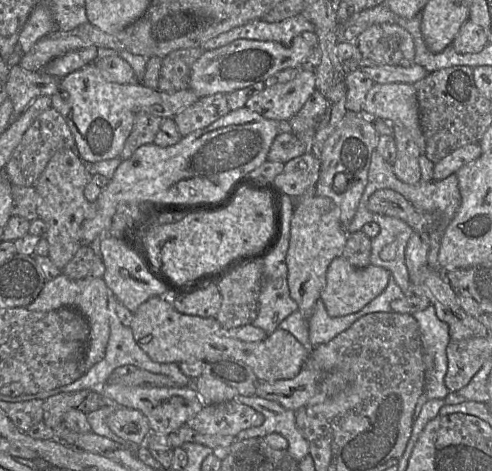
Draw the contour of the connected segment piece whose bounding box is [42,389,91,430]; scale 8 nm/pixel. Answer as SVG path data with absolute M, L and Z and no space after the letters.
M90 389L74 392L61 392L53 395L43 403L43 419L45 425L55 430L63 423L64 415L72 408L77 408L90 393Z

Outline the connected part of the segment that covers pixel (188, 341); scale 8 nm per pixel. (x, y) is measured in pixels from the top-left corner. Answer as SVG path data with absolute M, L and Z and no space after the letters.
M168 294L164 295L164 297L151 297L142 303L133 313L130 327L138 346L154 362L180 363L183 361L204 360L206 358L233 357L249 365L259 381L276 381L294 378L307 362L313 349L311 347L305 347L289 331L280 328L262 341L246 342L225 336L222 334L223 326L215 317L200 317L180 313L173 307Z

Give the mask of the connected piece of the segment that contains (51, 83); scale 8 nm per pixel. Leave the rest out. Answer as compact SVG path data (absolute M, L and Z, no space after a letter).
M20 65L10 68L5 89L13 103L14 117L40 96L52 96L58 88L61 78L48 75L43 71L29 71Z

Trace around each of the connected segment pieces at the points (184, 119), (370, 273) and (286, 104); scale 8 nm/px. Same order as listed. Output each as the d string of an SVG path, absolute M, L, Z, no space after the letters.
M216 93L199 98L197 102L177 113L174 120L184 137L208 127L229 112L227 94Z
M343 256L336 257L329 265L326 285L321 293L327 313L331 317L340 317L360 311L385 290L390 276L390 272L383 267L370 264L365 268L357 268Z
M300 69L291 81L266 87L246 102L246 107L267 119L287 123L316 90L316 70Z

